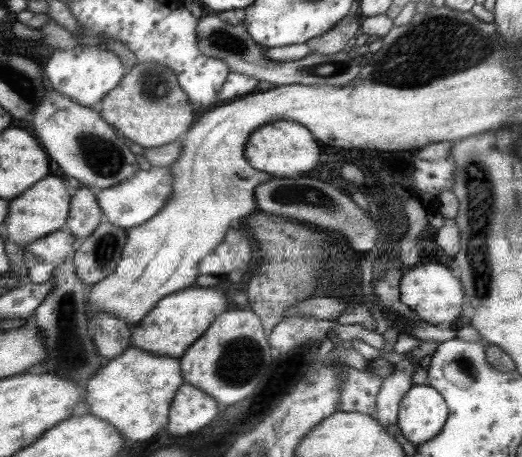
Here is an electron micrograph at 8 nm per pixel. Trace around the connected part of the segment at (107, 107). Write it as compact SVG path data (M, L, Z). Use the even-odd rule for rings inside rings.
M156 62L137 63L104 97L99 113L121 136L144 148L162 147L178 141L180 134L189 132L194 122L187 91L180 86L178 76Z

